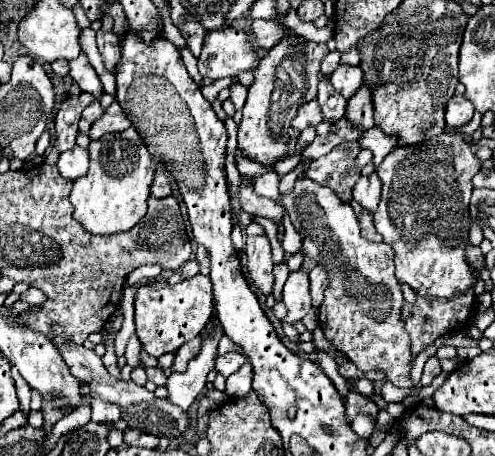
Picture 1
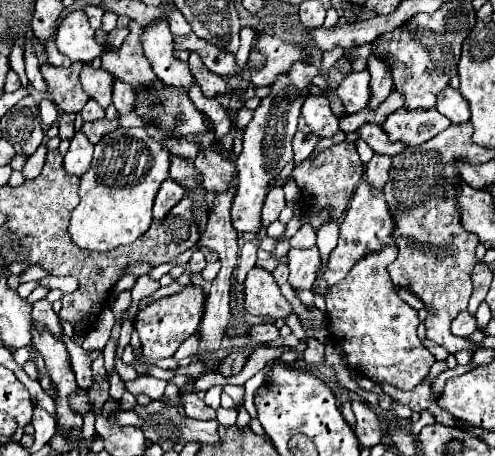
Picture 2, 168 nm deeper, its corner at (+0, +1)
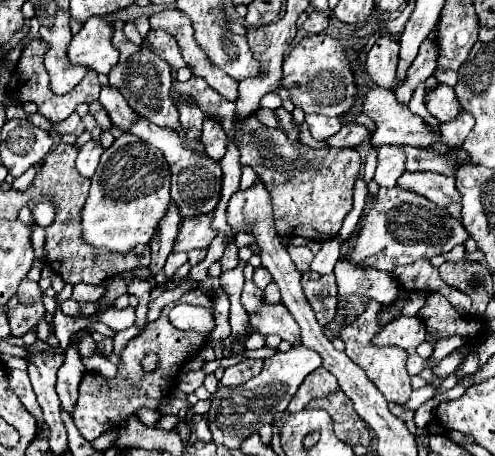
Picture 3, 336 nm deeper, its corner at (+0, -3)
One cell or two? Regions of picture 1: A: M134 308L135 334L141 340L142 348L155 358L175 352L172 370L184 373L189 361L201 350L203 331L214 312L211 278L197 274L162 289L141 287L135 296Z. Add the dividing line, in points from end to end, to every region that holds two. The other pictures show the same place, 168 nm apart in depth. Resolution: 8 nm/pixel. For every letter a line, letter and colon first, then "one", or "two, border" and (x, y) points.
A: two, border (202, 334), (200, 333), (191, 340), (187, 340), (175, 352)

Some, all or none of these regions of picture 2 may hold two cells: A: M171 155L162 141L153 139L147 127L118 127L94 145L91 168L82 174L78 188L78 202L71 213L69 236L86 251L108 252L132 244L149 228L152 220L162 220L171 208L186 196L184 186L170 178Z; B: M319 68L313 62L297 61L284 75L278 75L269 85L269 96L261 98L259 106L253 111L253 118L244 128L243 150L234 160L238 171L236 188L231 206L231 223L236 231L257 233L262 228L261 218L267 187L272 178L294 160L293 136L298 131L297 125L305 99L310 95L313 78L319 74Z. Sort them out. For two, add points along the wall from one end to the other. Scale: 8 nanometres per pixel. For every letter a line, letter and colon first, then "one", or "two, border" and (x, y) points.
A: two, border (169, 177), (160, 184), (154, 195), (151, 209), (153, 219)
B: one

